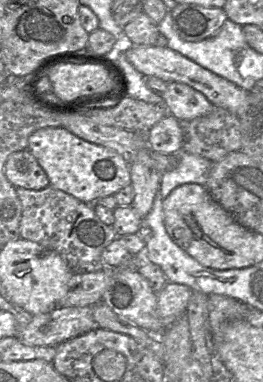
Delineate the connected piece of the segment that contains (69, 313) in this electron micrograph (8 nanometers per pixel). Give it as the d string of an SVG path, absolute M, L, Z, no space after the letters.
M93 306L56 307L47 313L34 315L26 327L17 327L16 337L29 346L58 346L95 328L98 328L98 326L93 317Z

